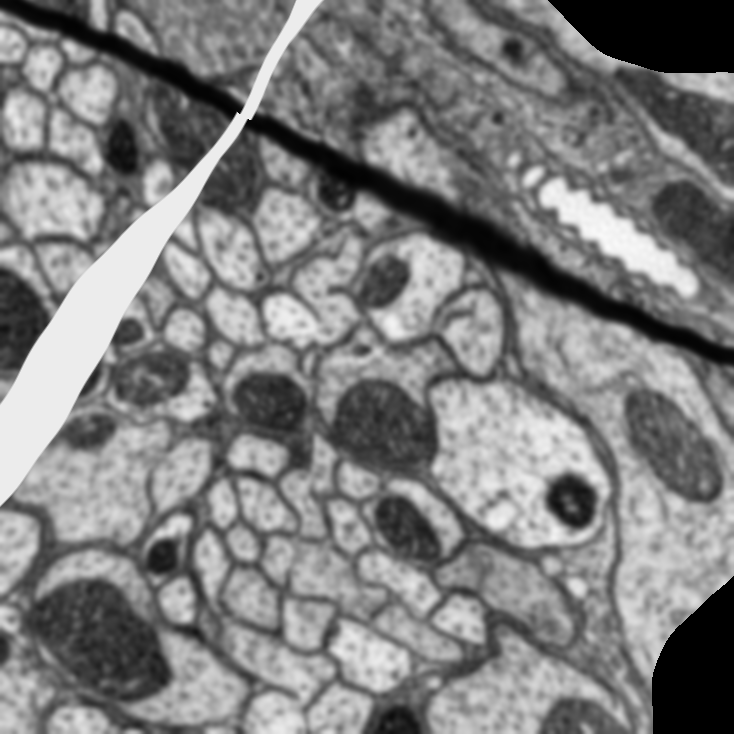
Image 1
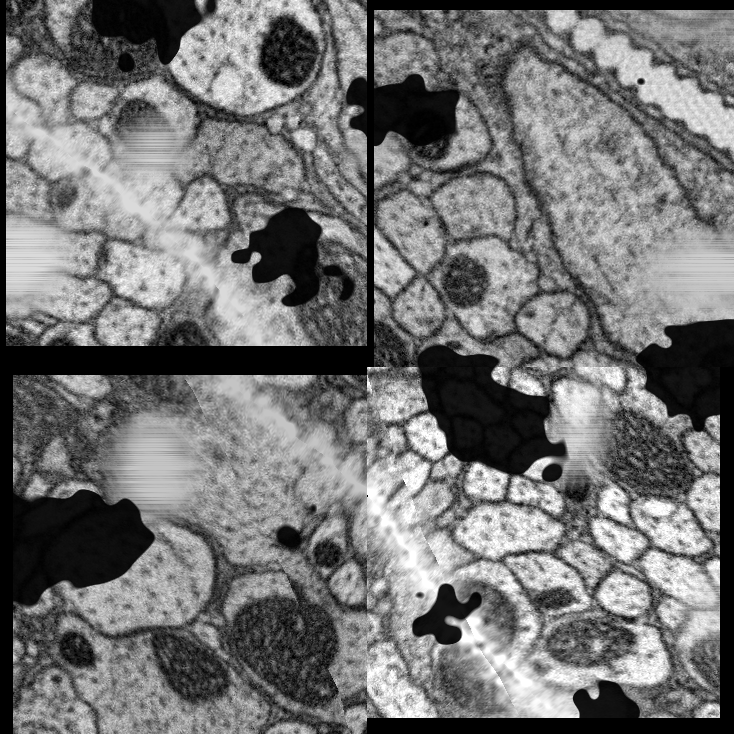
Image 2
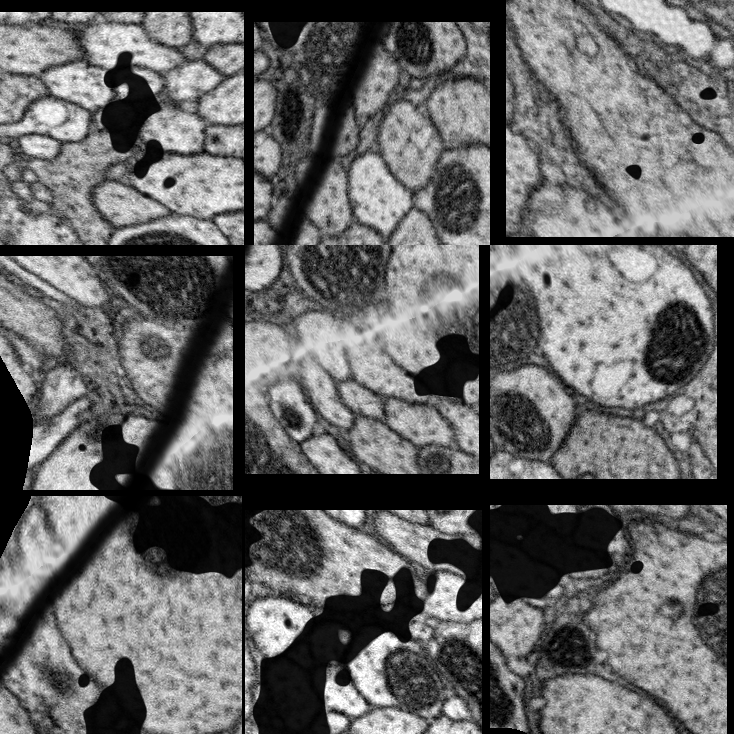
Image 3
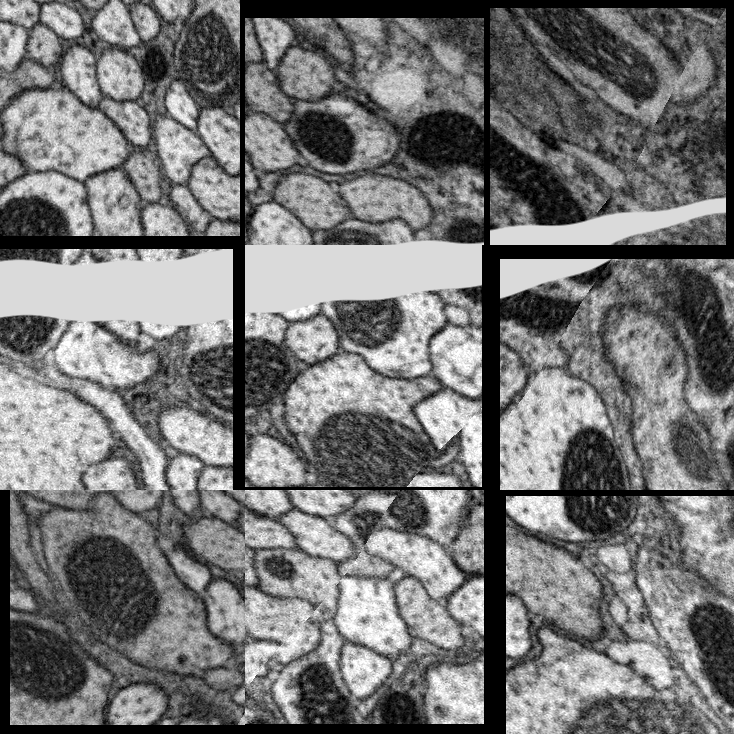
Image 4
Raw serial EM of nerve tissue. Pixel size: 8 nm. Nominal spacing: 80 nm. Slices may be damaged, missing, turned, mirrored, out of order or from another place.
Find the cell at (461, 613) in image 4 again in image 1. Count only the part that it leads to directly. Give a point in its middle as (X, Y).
(461, 619)

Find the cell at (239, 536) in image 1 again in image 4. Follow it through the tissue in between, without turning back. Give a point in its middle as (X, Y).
(218, 505)

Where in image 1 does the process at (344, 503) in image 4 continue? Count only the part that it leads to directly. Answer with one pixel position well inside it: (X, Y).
(352, 481)

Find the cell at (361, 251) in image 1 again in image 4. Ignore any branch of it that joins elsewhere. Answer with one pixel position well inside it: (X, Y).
(307, 197)

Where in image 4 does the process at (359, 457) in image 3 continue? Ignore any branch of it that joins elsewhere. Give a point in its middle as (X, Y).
(222, 544)

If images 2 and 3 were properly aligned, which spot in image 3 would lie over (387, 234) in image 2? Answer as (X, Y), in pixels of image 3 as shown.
(390, 165)

